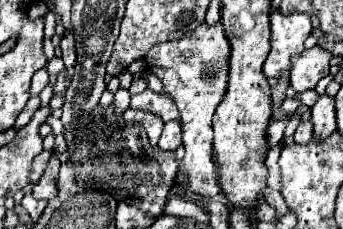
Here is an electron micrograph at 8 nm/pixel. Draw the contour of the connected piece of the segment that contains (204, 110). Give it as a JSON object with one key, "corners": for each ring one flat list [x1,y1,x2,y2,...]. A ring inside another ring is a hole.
{"corners":[[222,22,216,26,202,24,202,28,196,28,190,36,184,36,176,42,156,44,144,58,148,70,162,80,164,92,176,102,180,110,186,148,186,156,180,160,180,172,186,174,188,190,208,198,218,194,216,168,212,164,212,116,226,94,228,60,230,42,224,34]]}

